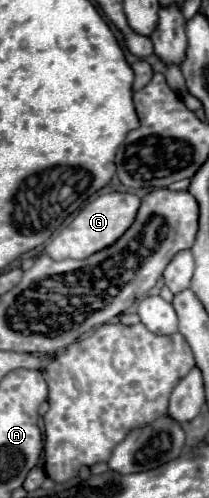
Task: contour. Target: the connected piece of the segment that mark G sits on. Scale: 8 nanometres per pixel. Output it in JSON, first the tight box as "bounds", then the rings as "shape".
{"bounds":[45,193,141,259],"shape":[[[105,193],[93,197],[75,214],[70,223],[63,221],[51,235],[51,242],[45,247],[47,255],[51,255],[53,259],[87,259],[95,251],[109,247],[133,223],[139,203],[141,199],[133,193]]]}

